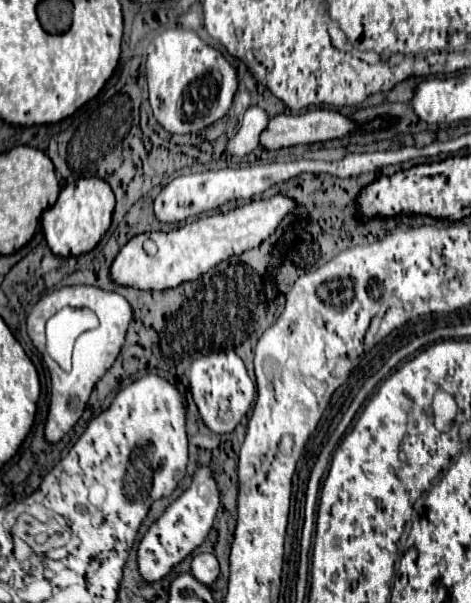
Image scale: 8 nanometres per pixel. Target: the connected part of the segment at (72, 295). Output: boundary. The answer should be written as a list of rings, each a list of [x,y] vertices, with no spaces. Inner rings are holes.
[[[93,285],[61,287],[57,291],[51,291],[49,295],[41,297],[37,301],[37,305],[31,309],[31,313],[27,315],[27,333],[33,341],[33,345],[43,355],[43,361],[45,361],[45,365],[49,369],[49,377],[51,377],[51,403],[49,403],[49,415],[47,415],[47,425],[45,425],[45,439],[49,443],[61,441],[71,431],[71,427],[79,421],[79,417],[83,415],[87,399],[89,399],[95,383],[113,365],[113,361],[117,359],[117,355],[119,355],[119,351],[125,343],[125,333],[127,333],[127,327],[131,323],[131,315],[133,315],[131,305],[123,295],[119,295],[115,291],[105,291],[105,289],[99,289],[99,287],[93,287]],[[65,305],[89,307],[99,317],[99,327],[83,333],[83,337],[79,339],[79,343],[73,351],[73,369],[69,373],[65,373],[49,357],[49,353],[45,349],[45,323],[51,315],[55,315]]]

